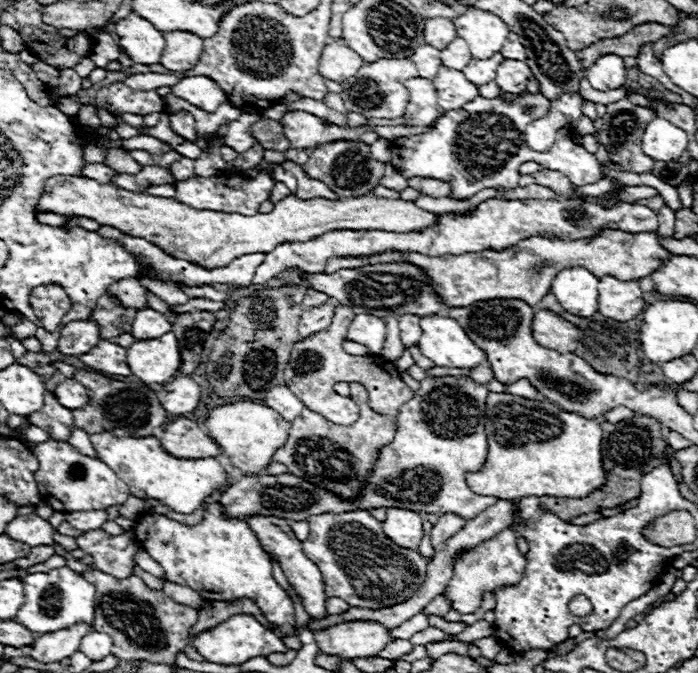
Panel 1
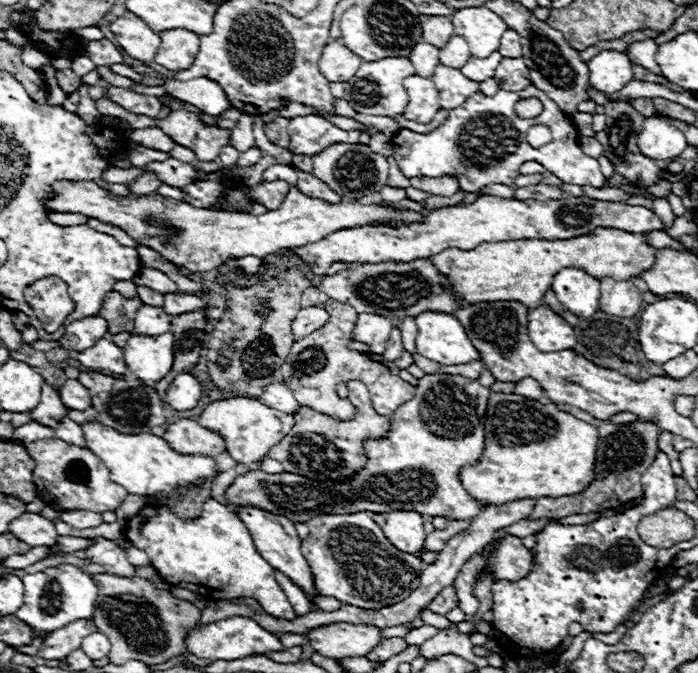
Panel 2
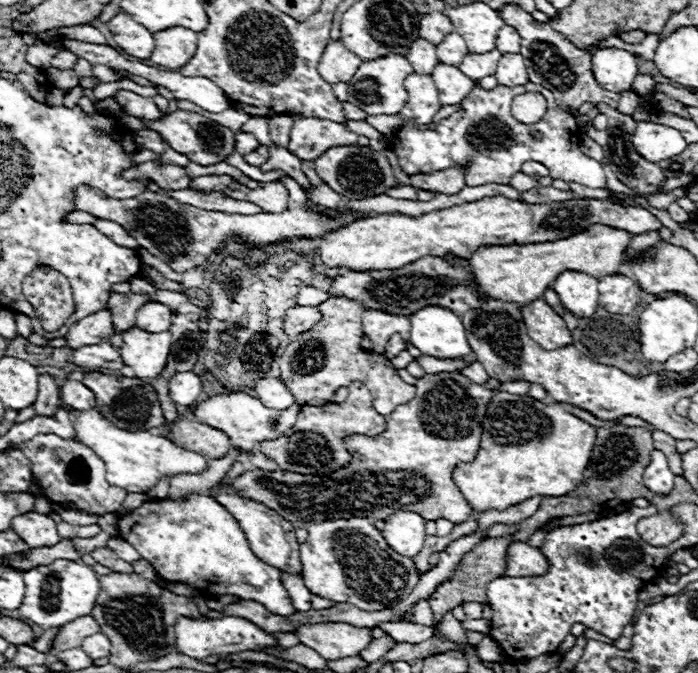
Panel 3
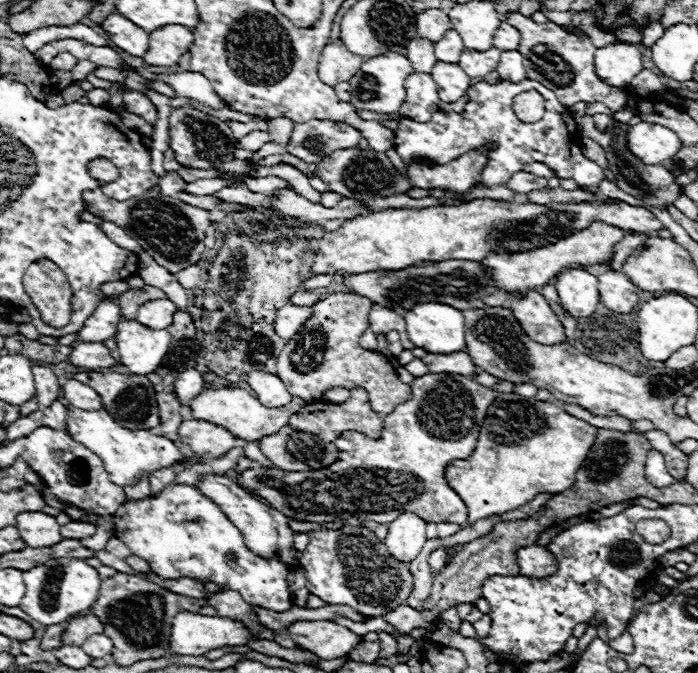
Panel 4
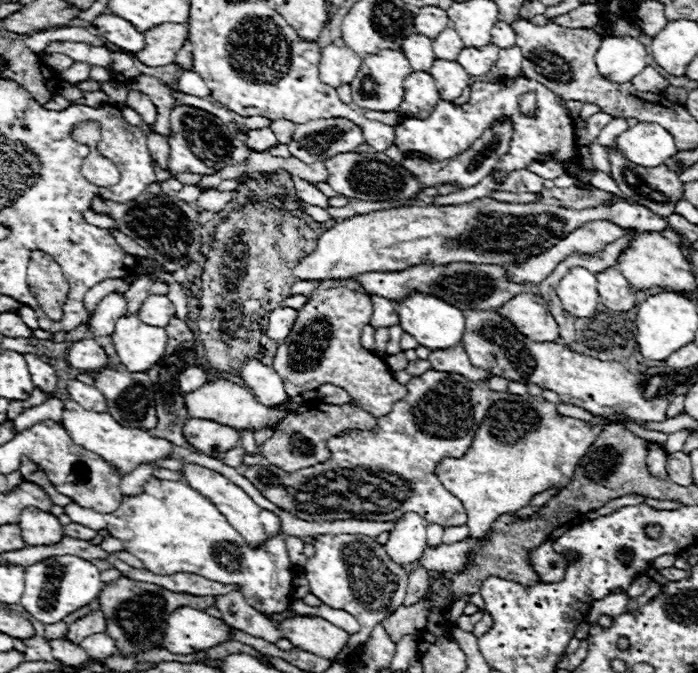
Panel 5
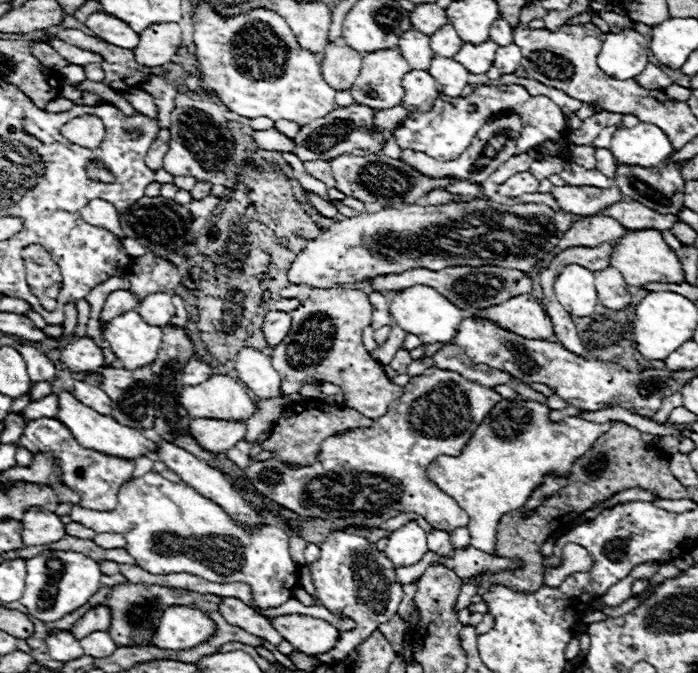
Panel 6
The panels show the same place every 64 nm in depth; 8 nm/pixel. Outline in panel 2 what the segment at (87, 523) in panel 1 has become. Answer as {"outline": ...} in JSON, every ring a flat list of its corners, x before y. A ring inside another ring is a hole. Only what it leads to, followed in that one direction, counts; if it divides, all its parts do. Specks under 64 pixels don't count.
{"outline":[[64,510,60,512,60,520,74,526,74,528,94,528,94,526,100,526,102,524,102,514,88,514,84,510]]}

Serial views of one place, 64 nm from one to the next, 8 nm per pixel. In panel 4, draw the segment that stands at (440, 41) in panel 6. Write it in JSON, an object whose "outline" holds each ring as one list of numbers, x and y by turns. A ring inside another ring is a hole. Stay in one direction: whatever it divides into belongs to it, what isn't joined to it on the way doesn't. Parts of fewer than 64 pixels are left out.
{"outline":[[448,30,440,42,434,44,434,52,436,52,436,58,440,62,456,62,460,60,460,54,466,50,460,34,456,30]]}

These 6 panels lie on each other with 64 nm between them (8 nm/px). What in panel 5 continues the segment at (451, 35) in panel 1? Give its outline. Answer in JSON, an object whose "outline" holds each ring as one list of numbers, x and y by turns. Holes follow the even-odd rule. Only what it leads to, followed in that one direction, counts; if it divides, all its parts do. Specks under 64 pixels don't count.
{"outline":[[424,6,420,12,414,16,414,28,418,34,424,34,428,38,436,38,440,30,450,26,450,18,446,16,446,10,436,8,436,6]]}

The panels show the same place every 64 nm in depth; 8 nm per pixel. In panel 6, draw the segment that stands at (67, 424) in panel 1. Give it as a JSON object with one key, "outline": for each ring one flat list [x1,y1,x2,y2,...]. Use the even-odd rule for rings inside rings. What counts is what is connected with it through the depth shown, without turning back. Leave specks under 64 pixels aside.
{"outline":[[18,346,18,350,20,350,20,354,28,366,28,374,32,378,32,382,54,382,56,368,48,360,46,354,42,354,30,346]]}

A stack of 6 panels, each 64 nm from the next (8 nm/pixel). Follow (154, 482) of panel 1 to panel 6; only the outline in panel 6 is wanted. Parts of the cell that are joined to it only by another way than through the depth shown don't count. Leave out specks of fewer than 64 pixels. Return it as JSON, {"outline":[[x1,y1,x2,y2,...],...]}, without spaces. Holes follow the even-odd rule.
{"outline":[[62,392,58,396,58,402,60,402,58,420,64,422,64,426,68,426,70,434,76,438,76,442,80,442,80,446,90,448,90,450,100,450,102,454,112,454,116,458,128,458,128,460,136,460,140,456,154,456,156,454,158,444,144,438,144,434,140,430,122,426,112,416,102,416,102,414,90,410,88,406,80,404,70,392]]}

